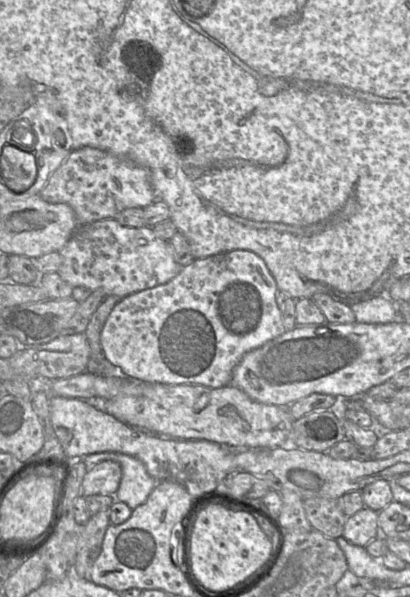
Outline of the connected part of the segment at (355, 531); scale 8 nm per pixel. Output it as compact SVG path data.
M363 508L348 518L344 526L343 538L356 546L367 546L380 535L377 520L377 511Z

